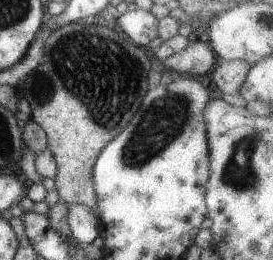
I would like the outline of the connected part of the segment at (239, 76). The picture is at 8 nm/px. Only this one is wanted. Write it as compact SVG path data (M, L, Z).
M218 59L211 71L211 79L223 95L233 95L241 90L250 67L244 60Z

